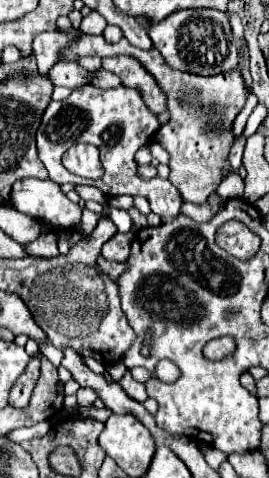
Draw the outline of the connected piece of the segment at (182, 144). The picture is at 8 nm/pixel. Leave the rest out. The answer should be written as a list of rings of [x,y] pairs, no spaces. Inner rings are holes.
[[[80,36],[80,40],[64,50],[64,60],[76,60],[80,56],[132,56],[136,58],[158,82],[166,94],[166,106],[170,120],[156,134],[156,142],[170,154],[170,176],[168,180],[180,190],[184,202],[204,204],[210,194],[216,192],[220,182],[232,172],[228,152],[234,144],[232,124],[248,98],[248,86],[240,72],[234,68],[216,76],[200,76],[170,68],[156,48],[140,50],[122,38],[116,44],[104,40],[104,36]]]

